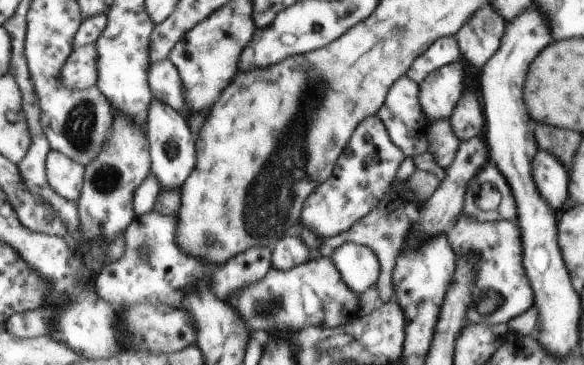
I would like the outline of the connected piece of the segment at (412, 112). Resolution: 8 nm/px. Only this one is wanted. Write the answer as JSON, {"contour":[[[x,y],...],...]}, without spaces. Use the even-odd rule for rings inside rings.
{"contour":[[[407,76],[397,79],[389,89],[383,106],[376,112],[376,115],[385,124],[393,144],[396,144],[401,152],[404,152],[405,157],[411,156],[411,158],[427,150],[428,128],[431,125],[422,113],[418,99],[419,89],[420,86]]]}

